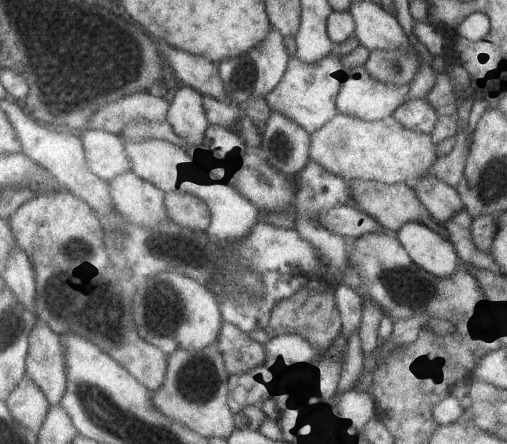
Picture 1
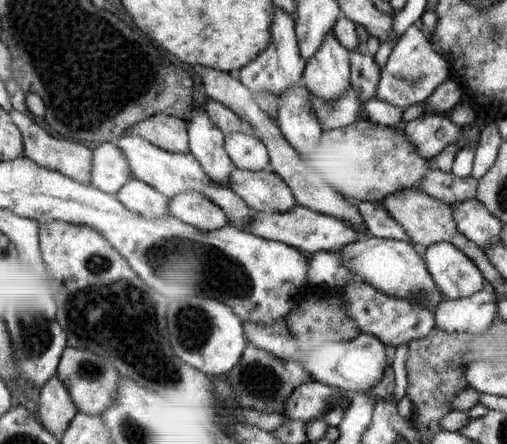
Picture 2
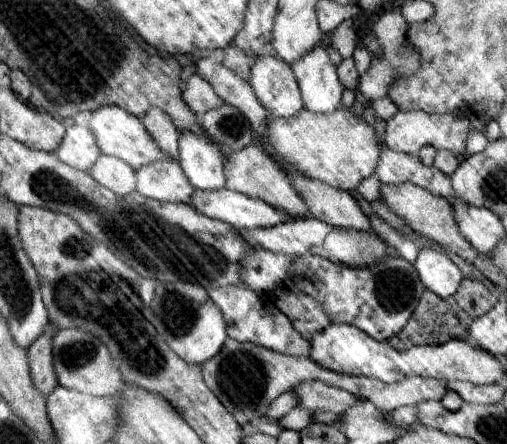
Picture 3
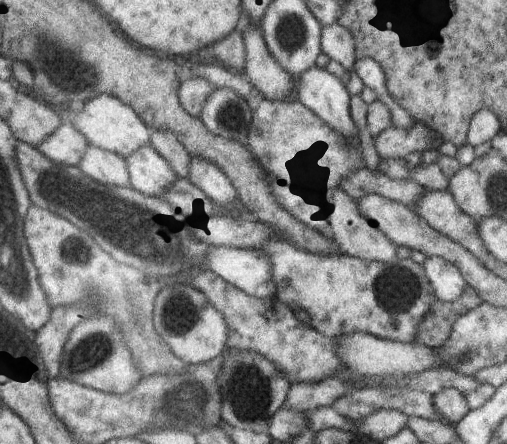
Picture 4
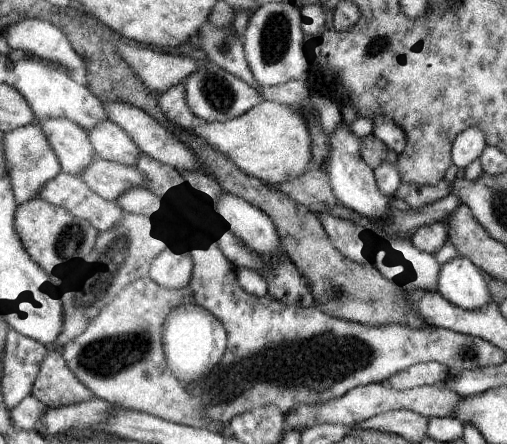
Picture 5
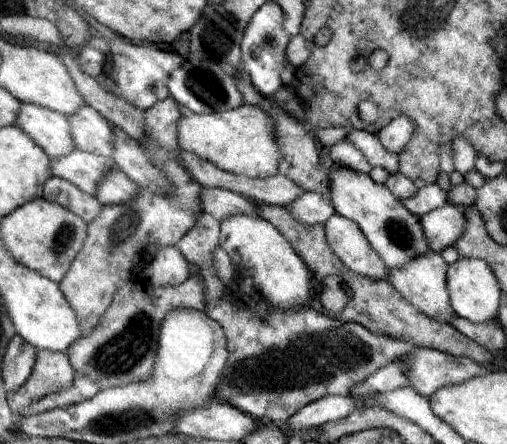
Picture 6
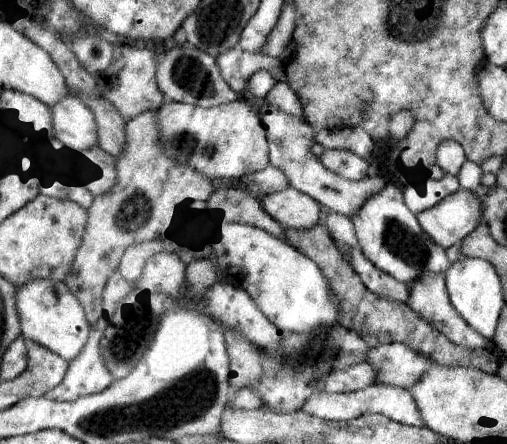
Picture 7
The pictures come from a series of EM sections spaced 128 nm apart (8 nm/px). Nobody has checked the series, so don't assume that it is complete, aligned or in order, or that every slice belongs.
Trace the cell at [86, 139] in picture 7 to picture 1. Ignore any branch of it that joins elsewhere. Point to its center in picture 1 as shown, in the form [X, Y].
[187, 210]

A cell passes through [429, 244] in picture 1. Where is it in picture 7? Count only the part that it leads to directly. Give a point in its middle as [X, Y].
[475, 289]

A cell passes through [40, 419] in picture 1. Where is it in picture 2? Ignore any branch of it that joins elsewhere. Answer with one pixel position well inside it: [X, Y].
[56, 410]

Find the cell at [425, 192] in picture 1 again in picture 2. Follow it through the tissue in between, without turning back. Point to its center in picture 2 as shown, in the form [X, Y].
[473, 220]

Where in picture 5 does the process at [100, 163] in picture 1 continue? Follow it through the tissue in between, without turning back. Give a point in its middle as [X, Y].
[30, 162]

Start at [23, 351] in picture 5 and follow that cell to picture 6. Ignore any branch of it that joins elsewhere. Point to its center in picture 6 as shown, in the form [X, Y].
[19, 358]

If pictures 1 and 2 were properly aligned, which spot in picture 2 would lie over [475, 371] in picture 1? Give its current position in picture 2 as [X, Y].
[497, 381]

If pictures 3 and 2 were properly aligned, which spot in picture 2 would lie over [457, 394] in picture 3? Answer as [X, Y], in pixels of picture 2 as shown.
[480, 404]

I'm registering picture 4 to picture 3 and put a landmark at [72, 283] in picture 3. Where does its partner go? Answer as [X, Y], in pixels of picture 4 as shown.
[72, 283]

